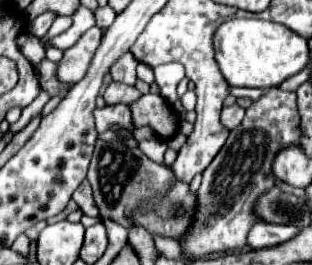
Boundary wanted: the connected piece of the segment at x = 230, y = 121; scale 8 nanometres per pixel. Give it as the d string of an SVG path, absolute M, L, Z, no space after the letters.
M239 105L223 107L223 111L221 111L221 125L231 131L231 129L235 129L235 127L241 125L243 117L245 117L245 109L243 107L239 107Z

